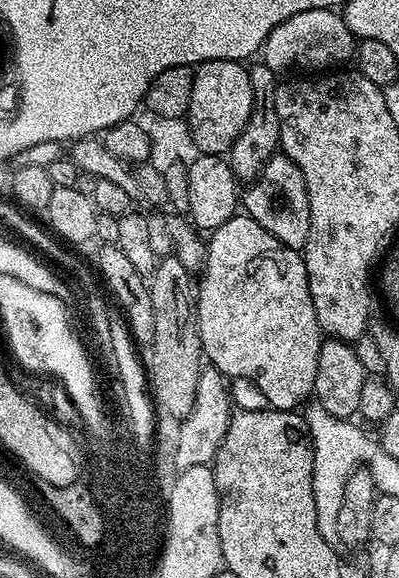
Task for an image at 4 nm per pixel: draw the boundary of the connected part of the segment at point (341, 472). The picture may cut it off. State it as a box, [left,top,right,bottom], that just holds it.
[304,401,360,541]

